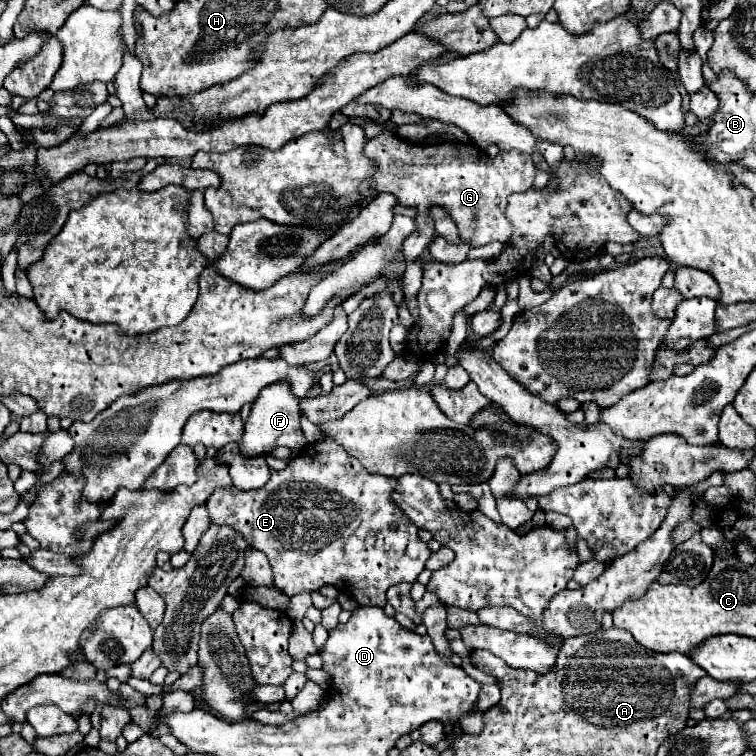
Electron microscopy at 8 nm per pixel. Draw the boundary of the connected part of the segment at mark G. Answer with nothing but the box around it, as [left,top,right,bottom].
[360,131,536,317]

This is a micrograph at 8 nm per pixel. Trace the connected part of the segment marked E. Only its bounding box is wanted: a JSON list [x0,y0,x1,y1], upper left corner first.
[206,439,432,607]

